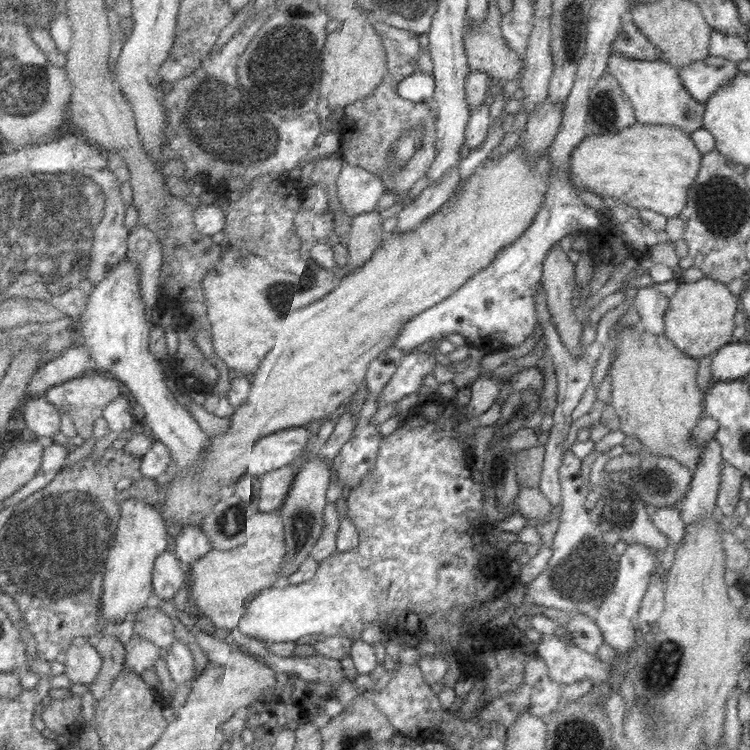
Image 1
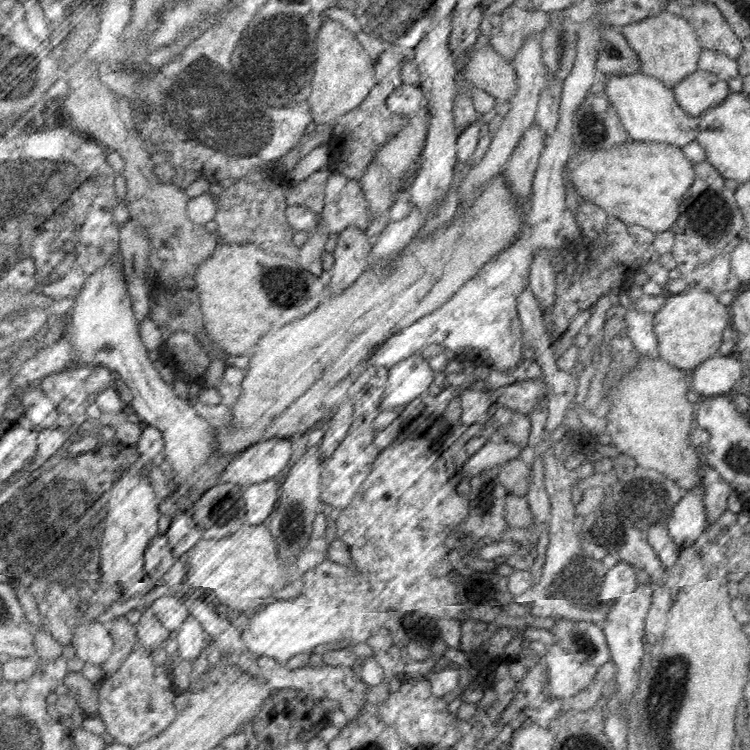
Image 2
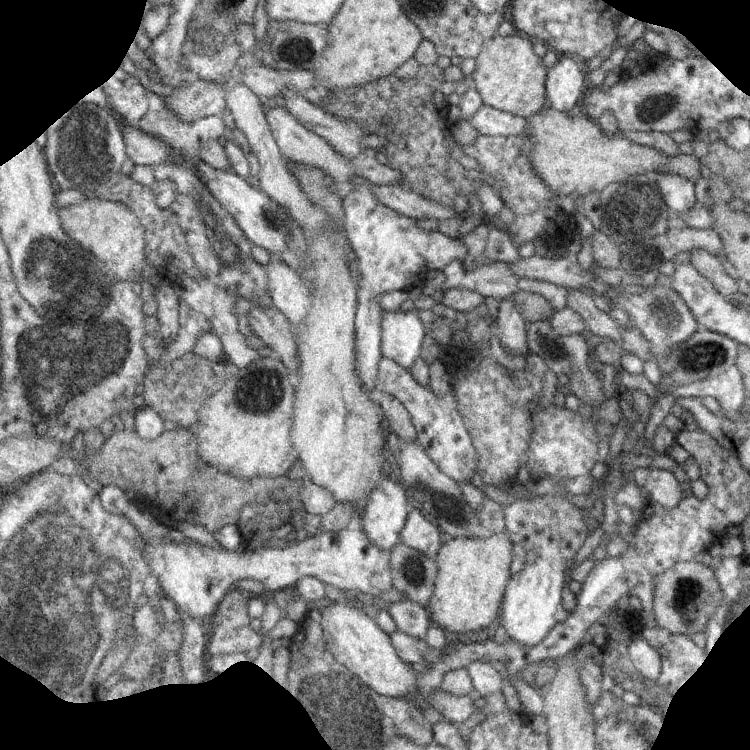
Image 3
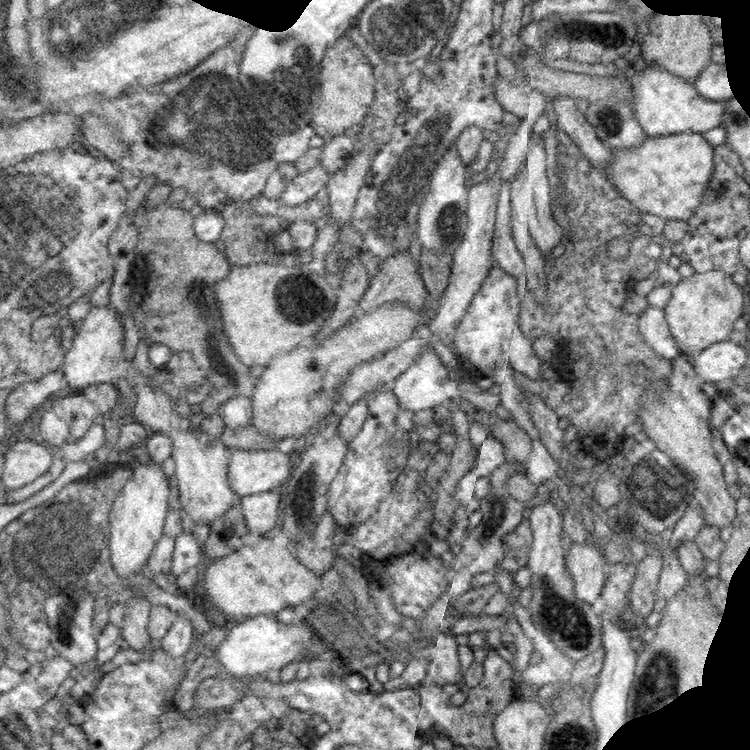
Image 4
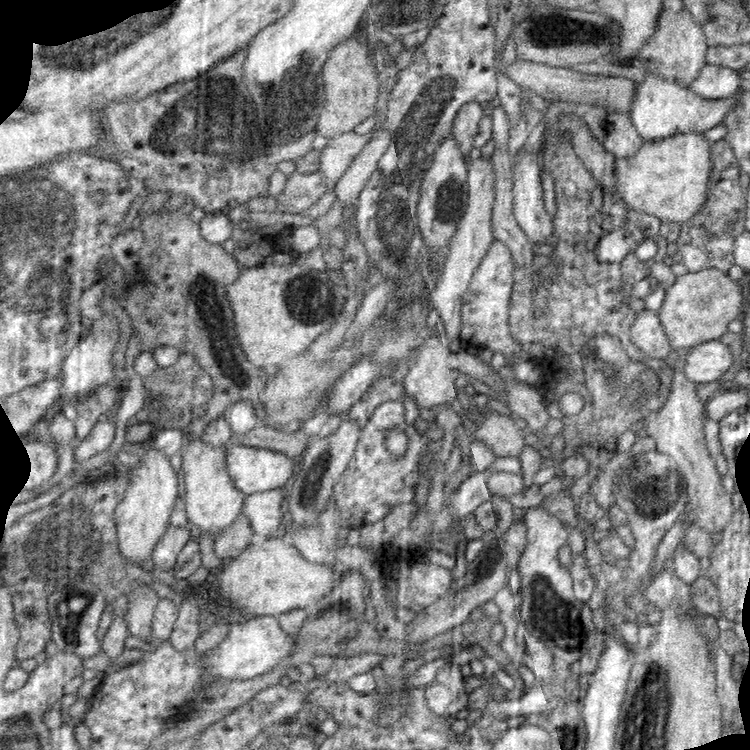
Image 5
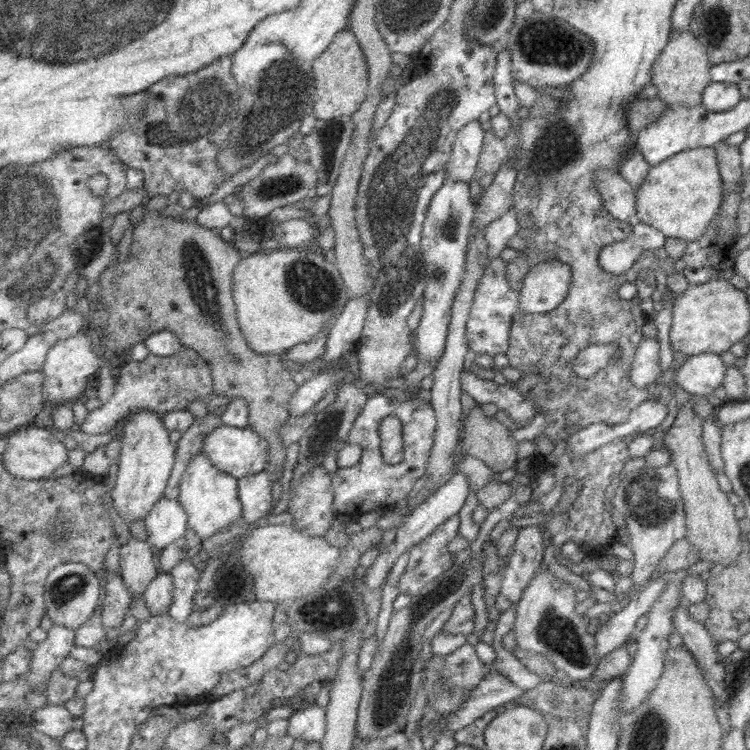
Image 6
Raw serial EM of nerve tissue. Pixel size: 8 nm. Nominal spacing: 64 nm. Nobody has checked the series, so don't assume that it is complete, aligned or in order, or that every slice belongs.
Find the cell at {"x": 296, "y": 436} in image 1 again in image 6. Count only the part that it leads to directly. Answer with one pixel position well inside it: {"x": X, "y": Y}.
{"x": 240, "y": 452}

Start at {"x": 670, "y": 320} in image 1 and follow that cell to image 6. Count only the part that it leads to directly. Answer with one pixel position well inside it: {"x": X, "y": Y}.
{"x": 709, "y": 318}

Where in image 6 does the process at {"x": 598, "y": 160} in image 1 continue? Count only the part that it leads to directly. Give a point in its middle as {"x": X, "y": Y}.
{"x": 679, "y": 196}

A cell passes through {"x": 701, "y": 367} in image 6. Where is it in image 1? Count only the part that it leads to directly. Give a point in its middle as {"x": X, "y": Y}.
{"x": 734, "y": 362}

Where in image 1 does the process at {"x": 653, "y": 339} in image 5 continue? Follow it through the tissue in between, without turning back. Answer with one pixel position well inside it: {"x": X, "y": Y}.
{"x": 649, "y": 304}

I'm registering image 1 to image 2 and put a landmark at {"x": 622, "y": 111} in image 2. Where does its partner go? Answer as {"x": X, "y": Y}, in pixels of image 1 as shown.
{"x": 634, "y": 98}

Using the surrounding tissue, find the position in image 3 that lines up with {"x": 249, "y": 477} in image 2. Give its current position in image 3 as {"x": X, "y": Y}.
{"x": 397, "y": 528}

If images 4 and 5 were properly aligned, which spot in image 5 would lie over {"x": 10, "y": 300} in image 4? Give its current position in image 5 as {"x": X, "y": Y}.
{"x": 16, "y": 300}

